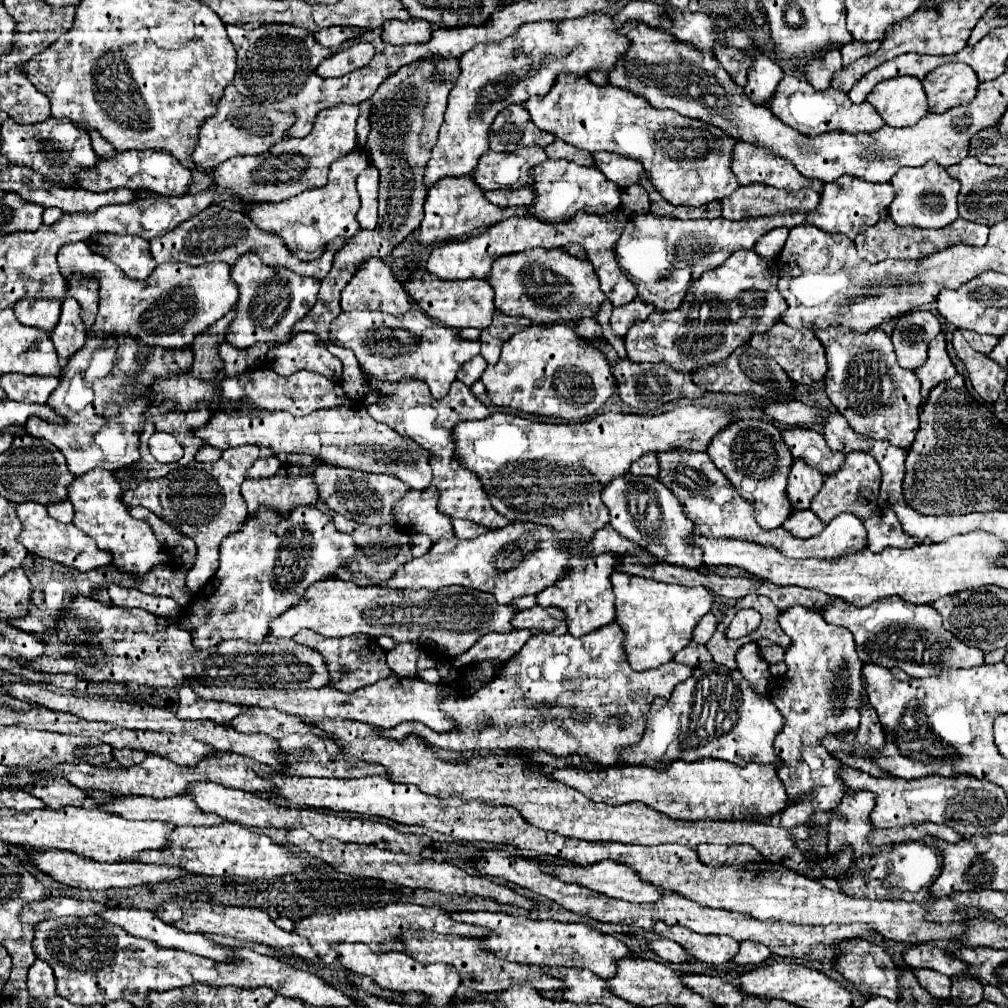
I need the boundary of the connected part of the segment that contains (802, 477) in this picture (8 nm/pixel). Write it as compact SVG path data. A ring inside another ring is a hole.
M794 460L794 466L790 470L790 480L788 480L788 498L792 500L794 510L808 510L812 500L816 498L816 492L820 490L820 484L824 482L824 476L804 464L802 460Z

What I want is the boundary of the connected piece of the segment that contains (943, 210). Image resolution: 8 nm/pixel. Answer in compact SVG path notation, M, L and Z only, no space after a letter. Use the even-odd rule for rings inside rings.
M928 162L920 168L900 168L898 174L890 180L890 184L896 190L896 198L890 204L888 214L898 226L942 228L958 218L956 196L958 196L960 182L950 178L940 164Z

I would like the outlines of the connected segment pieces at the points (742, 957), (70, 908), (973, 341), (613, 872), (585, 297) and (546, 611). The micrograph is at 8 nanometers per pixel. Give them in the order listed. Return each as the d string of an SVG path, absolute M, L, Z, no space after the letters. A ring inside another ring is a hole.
M740 942L740 952L732 958L732 962L736 962L738 966L746 966L746 964L762 964L766 958L770 956L770 948L766 948L764 944L756 944L756 942Z
M44 898L32 904L24 906L24 912L20 912L20 920L26 924L38 924L42 920L54 918L54 916L92 916L104 912L106 906L98 902L82 902L74 898Z
M962 330L962 336L966 338L966 342L976 352L982 352L982 354L990 354L990 350L998 344L998 338L996 336L982 336L982 334L976 334L972 330Z
M602 860L600 864L592 864L592 866L560 866L560 864L540 862L540 868L544 868L546 872L556 872L556 876L566 882L574 882L574 884L586 886L598 894L628 900L628 902L656 902L664 894L664 890L652 886L650 882L644 882L638 876L638 872L632 872L632 868L628 868L624 864L616 864L614 860Z
M534 248L500 256L492 264L488 282L496 292L496 310L508 316L530 318L536 324L576 324L582 318L594 318L606 302L592 264L568 256L564 250Z
M534 606L528 610L520 610L512 618L512 626L516 630L530 630L532 634L566 634L566 620L560 608Z

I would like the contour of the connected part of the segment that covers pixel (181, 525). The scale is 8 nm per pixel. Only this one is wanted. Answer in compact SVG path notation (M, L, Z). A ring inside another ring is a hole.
M264 446L228 448L222 452L222 458L212 464L212 474L210 474L210 464L202 464L194 460L186 468L176 468L164 478L142 482L138 488L124 492L122 500L128 508L144 506L152 510L158 518L162 518L166 524L170 524L172 528L180 530L182 534L190 536L196 542L198 558L196 558L194 568L188 572L188 582L186 582L190 592L200 590L214 576L218 568L220 542L230 532L240 530L248 516L248 508L240 494L240 484L244 482L248 468L252 468L256 458L266 458L272 455L274 452ZM210 484L214 486L218 494L210 494Z

